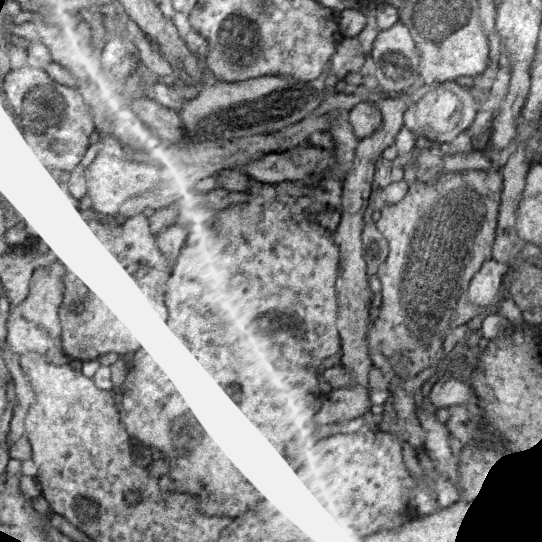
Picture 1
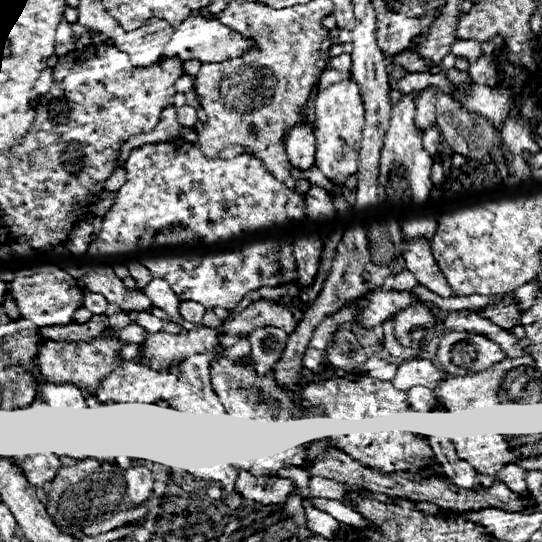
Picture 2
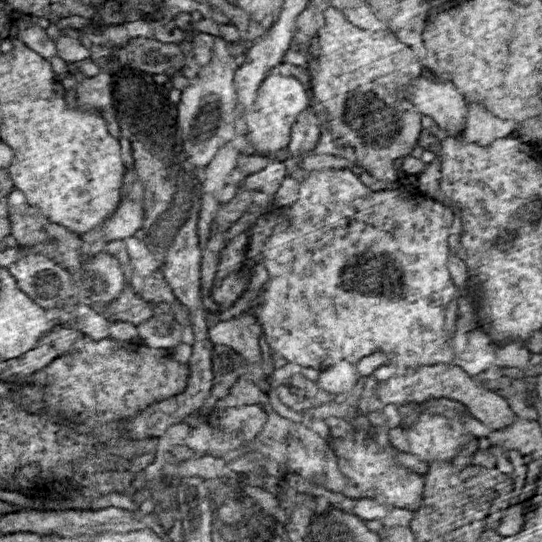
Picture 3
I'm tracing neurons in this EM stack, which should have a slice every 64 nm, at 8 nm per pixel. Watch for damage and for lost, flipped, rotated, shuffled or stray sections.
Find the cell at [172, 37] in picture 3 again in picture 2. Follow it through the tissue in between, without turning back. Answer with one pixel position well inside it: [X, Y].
[418, 82]

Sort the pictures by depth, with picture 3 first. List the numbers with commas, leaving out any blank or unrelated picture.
3, 2, 1

